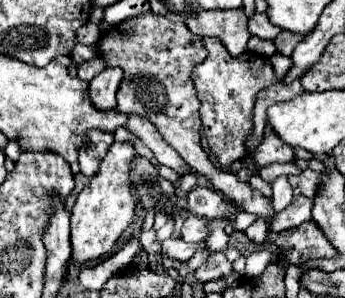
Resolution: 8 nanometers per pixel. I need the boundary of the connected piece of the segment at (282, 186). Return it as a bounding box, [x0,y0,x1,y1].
[271,175,293,211]

